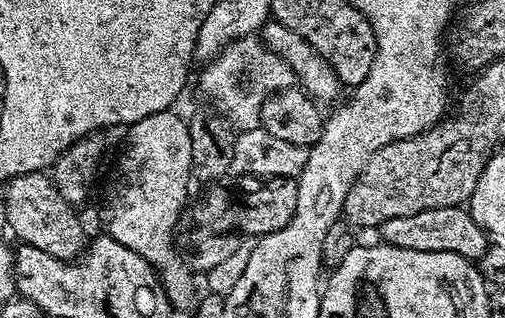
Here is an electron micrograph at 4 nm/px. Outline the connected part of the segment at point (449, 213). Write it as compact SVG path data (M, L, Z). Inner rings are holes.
M461 205L436 207L432 211L420 211L416 215L404 215L400 219L385 221L380 227L381 240L388 245L404 247L408 251L448 251L475 263L481 261L488 244L488 234L472 219L469 208Z

